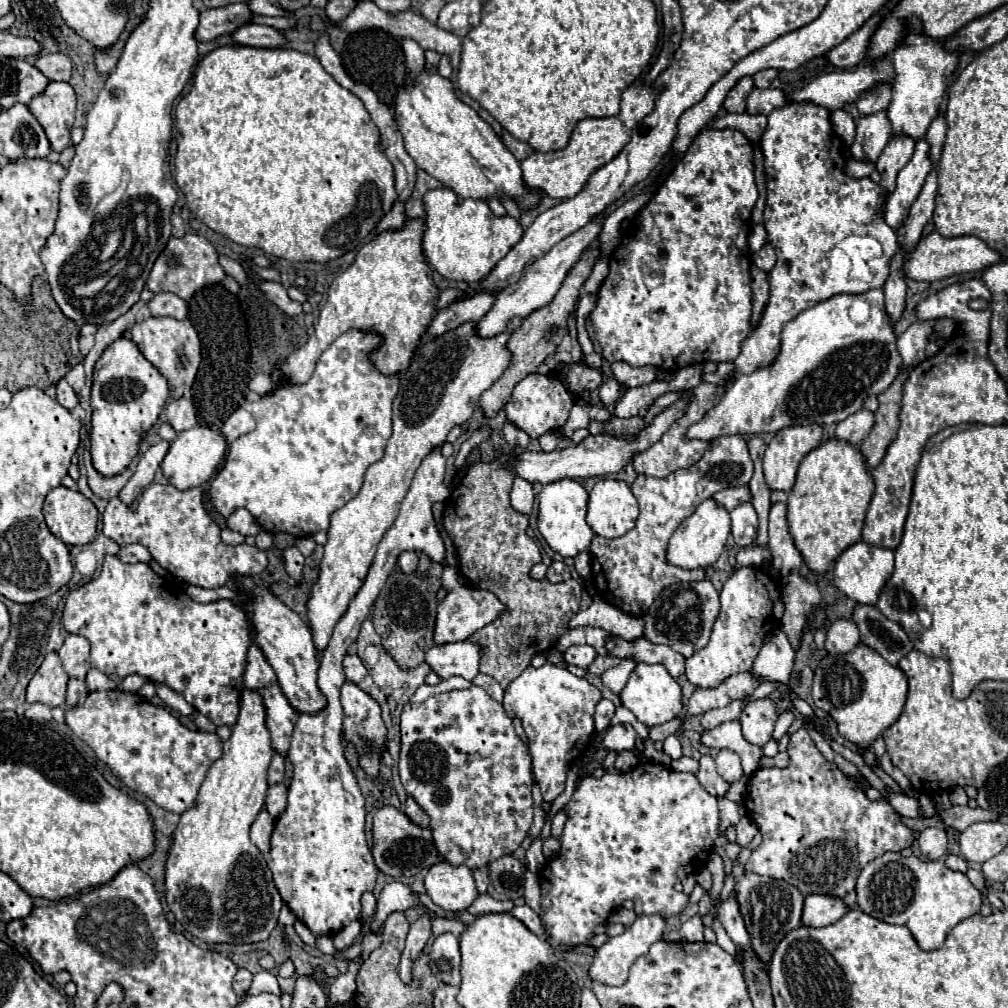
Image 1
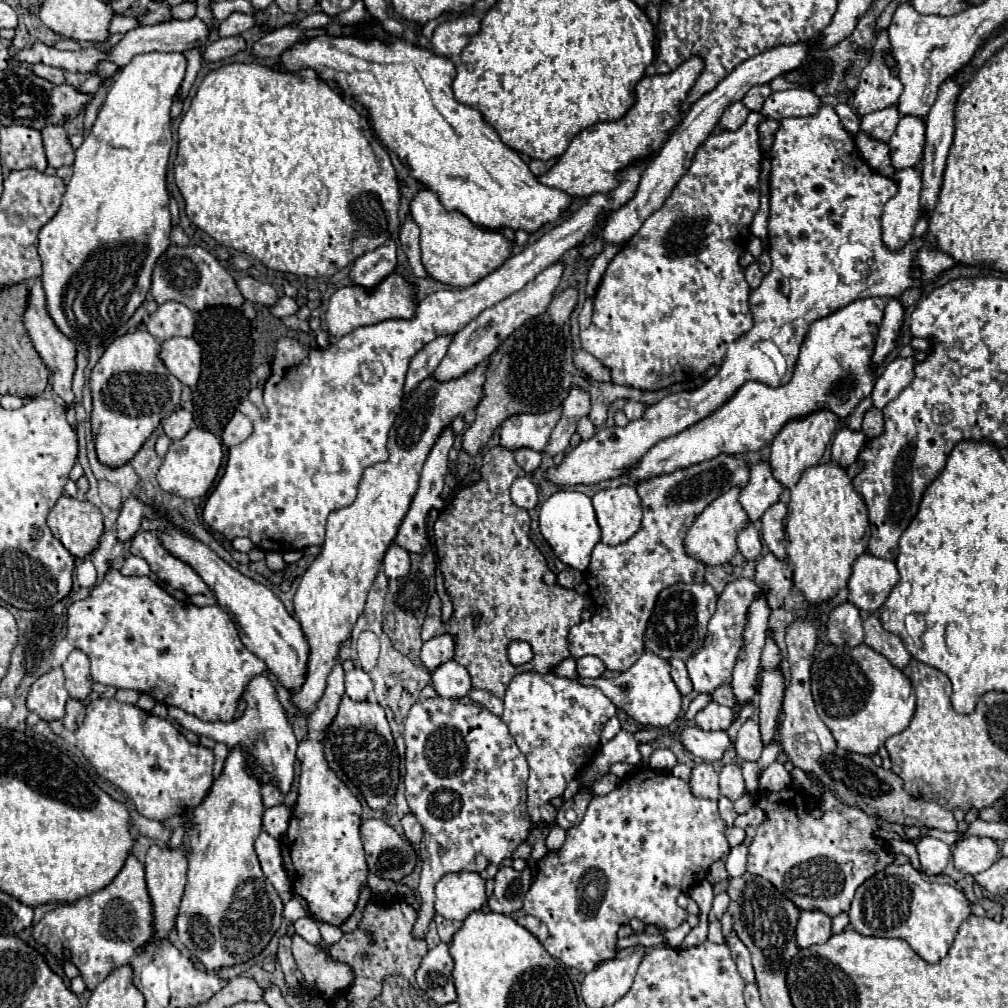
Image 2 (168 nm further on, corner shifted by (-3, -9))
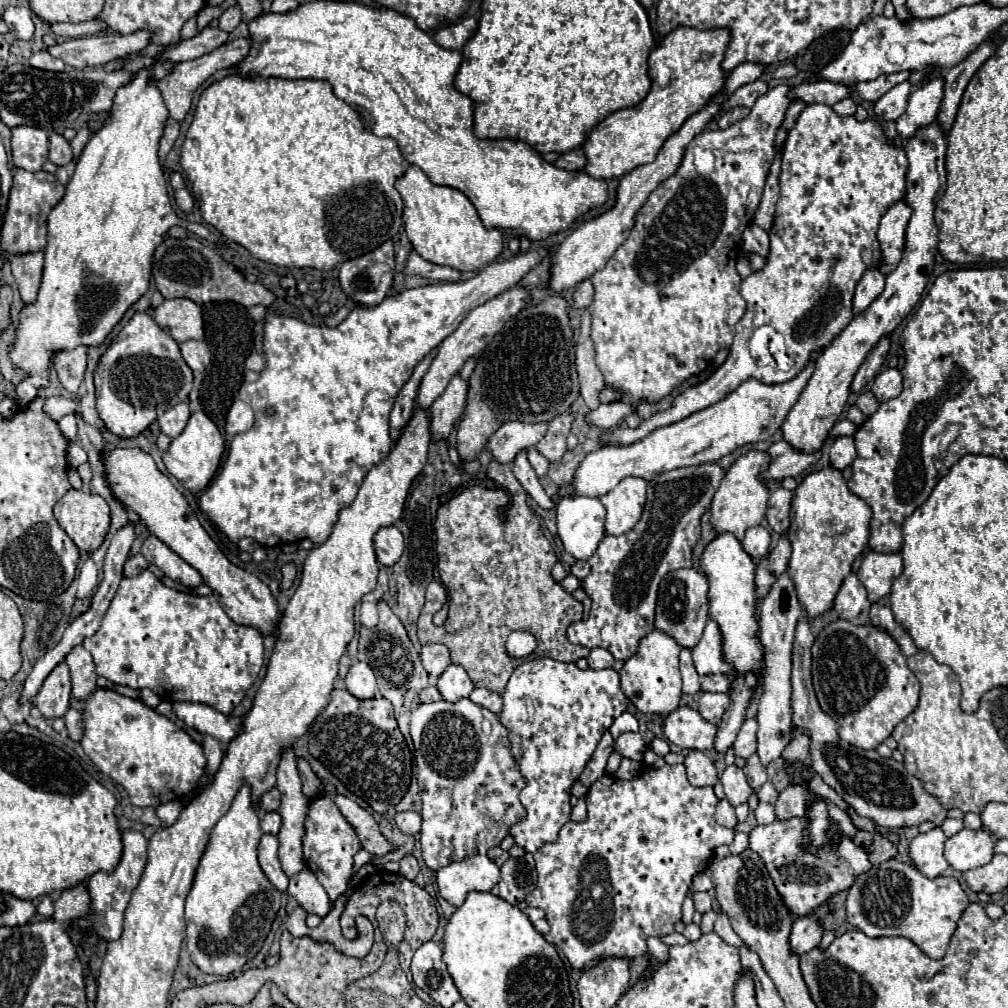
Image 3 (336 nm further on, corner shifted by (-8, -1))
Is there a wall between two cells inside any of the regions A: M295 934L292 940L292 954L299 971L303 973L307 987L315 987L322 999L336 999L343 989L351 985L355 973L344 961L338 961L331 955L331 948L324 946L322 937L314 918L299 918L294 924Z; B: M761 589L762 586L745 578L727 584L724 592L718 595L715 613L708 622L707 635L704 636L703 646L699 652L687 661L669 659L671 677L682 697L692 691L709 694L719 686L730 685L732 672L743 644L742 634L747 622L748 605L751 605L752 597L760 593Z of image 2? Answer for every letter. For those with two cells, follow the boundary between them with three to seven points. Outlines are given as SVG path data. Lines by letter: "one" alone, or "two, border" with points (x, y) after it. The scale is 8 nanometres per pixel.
A: two, border (295, 933), (298, 933), (310, 943), (322, 944)
B: two, border (686, 661), (685, 667), (693, 690)

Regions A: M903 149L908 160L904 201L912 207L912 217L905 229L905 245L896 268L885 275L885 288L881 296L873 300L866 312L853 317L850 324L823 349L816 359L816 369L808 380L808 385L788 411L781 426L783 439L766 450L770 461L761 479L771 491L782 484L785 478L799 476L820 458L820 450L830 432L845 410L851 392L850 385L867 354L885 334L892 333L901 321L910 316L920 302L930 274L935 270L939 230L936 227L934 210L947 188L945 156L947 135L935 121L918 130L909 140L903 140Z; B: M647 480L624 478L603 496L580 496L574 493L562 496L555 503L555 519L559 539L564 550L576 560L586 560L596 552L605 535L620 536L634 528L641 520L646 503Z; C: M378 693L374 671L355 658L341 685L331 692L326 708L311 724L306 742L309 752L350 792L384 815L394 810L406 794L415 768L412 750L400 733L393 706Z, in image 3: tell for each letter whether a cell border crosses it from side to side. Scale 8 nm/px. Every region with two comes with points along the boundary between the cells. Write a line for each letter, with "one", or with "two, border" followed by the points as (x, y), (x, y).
A: two, border (783, 438), (797, 451), (807, 453), (819, 451)
B: two, border (599, 497), (599, 501), (605, 510), (604, 530), (606, 534)
C: two, border (340, 685), (360, 699), (373, 697), (377, 694)

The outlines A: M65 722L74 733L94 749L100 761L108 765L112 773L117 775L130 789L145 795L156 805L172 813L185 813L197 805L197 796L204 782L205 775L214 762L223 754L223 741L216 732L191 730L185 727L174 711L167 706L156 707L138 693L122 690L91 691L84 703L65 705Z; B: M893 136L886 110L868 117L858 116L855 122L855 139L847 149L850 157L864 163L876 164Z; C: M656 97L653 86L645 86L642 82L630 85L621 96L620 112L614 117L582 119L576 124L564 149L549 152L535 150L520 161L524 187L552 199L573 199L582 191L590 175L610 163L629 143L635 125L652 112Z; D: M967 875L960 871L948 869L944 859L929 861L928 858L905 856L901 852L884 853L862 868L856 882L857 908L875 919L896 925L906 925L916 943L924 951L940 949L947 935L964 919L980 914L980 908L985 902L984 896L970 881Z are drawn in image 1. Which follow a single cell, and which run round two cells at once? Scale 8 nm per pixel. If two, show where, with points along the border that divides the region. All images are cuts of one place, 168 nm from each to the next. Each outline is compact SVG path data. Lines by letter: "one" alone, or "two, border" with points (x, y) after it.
A: one
B: one
C: one
D: one

